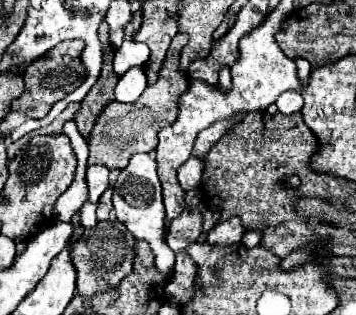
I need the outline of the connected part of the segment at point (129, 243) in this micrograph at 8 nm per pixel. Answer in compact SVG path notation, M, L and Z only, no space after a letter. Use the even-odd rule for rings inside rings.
M117 219L99 221L95 227L87 229L81 241L73 247L73 263L77 269L77 293L83 297L91 297L95 293L117 289L119 283L129 275L129 271L133 271L135 243L137 239Z

